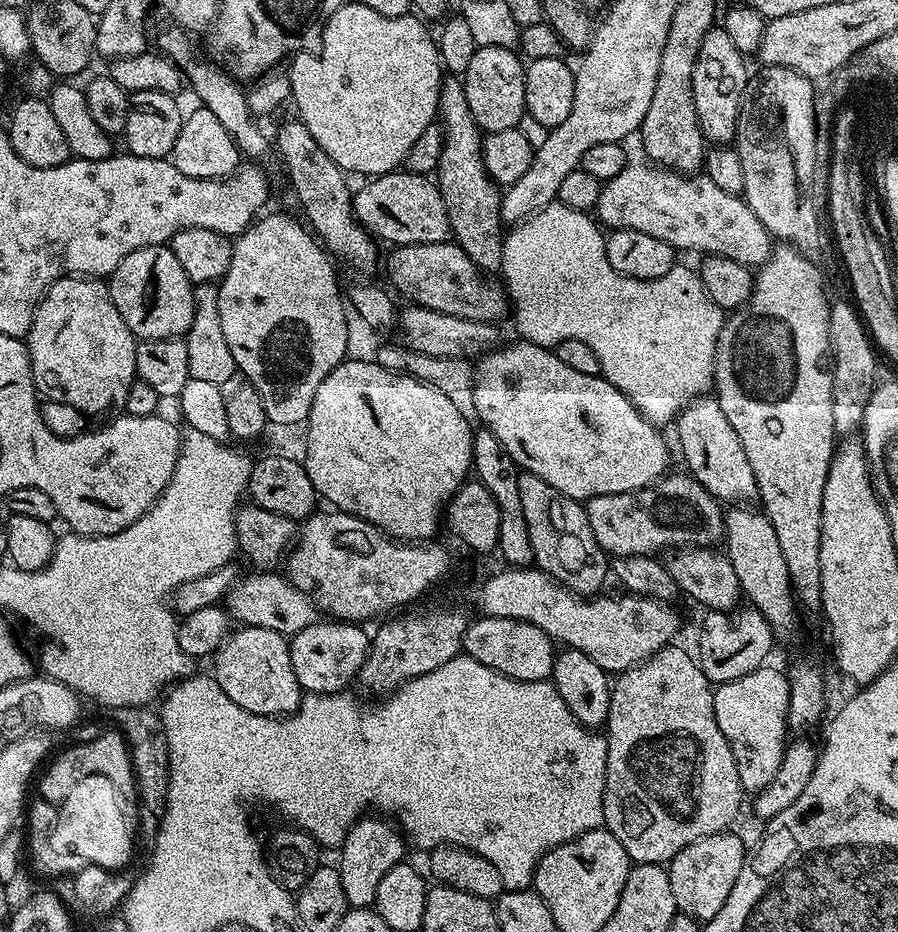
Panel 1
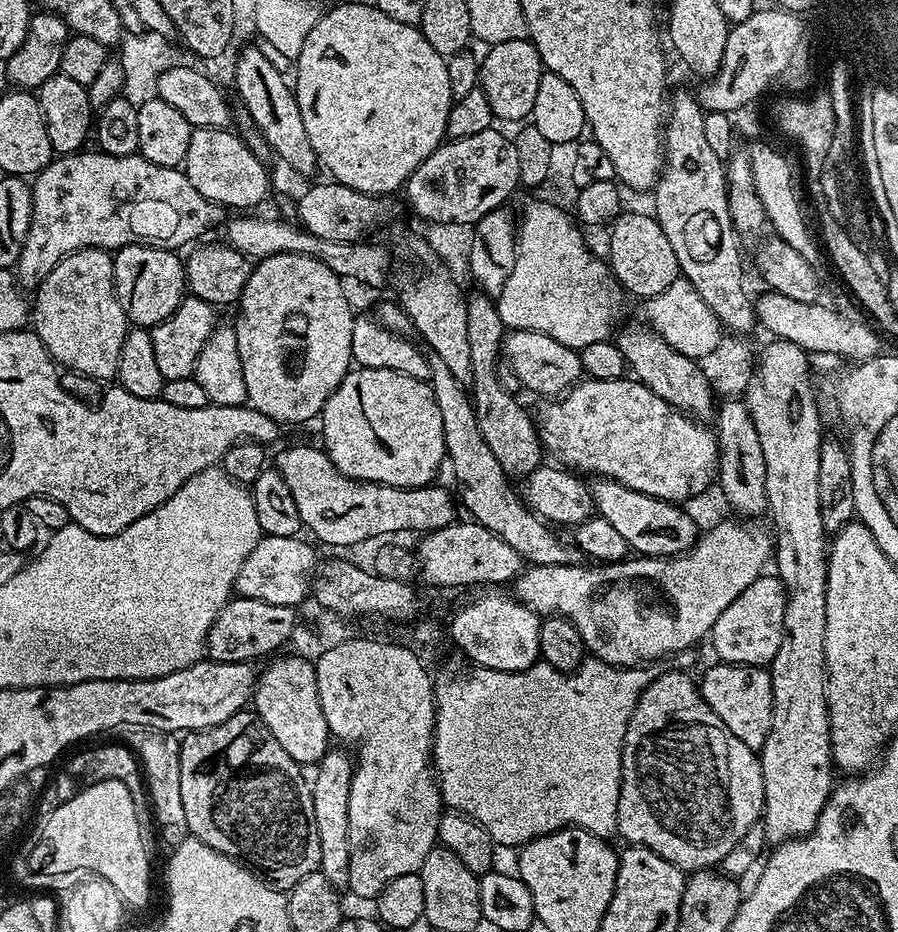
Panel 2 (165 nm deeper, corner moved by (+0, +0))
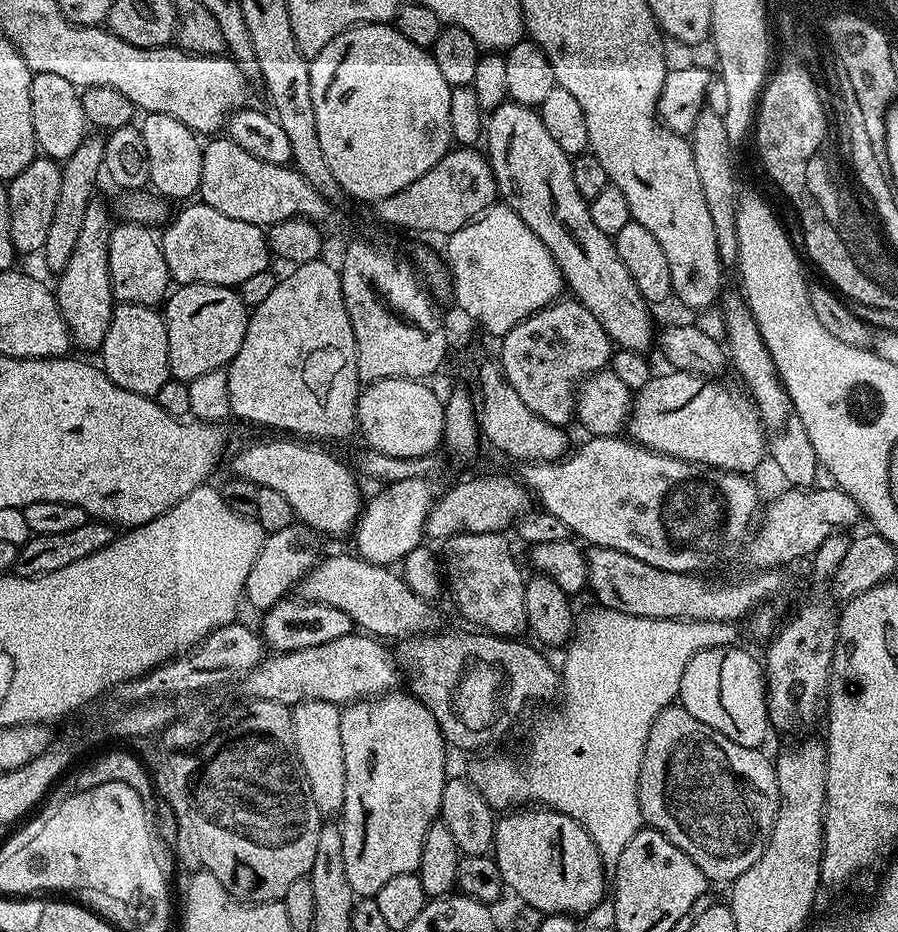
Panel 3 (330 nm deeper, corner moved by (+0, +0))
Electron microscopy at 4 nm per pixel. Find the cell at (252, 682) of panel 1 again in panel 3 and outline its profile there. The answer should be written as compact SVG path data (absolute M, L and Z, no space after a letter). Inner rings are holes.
M303 700L291 709L292 737L296 747L296 759L312 791L318 810L325 817L339 813L344 807L346 794L346 758L342 758L341 709L330 702Z

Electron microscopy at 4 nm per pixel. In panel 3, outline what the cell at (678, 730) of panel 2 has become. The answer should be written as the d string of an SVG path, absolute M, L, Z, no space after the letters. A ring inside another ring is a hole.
M682 706L663 708L654 726L650 726L638 782L638 802L644 824L666 834L709 881L738 879L766 850L780 809L780 791L775 763L762 753L760 748L738 746L738 742L726 738L726 734L718 734L718 730L706 726L706 722L698 722L698 718Z

